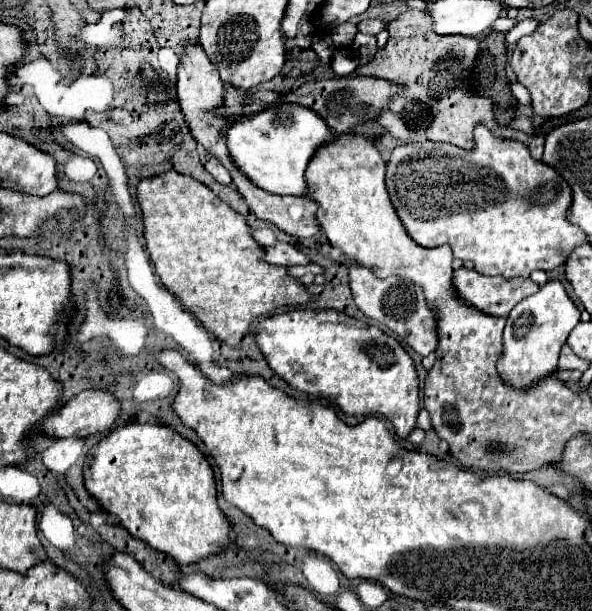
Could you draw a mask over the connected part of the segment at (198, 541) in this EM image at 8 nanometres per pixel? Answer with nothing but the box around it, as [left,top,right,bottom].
[84,423,232,565]

